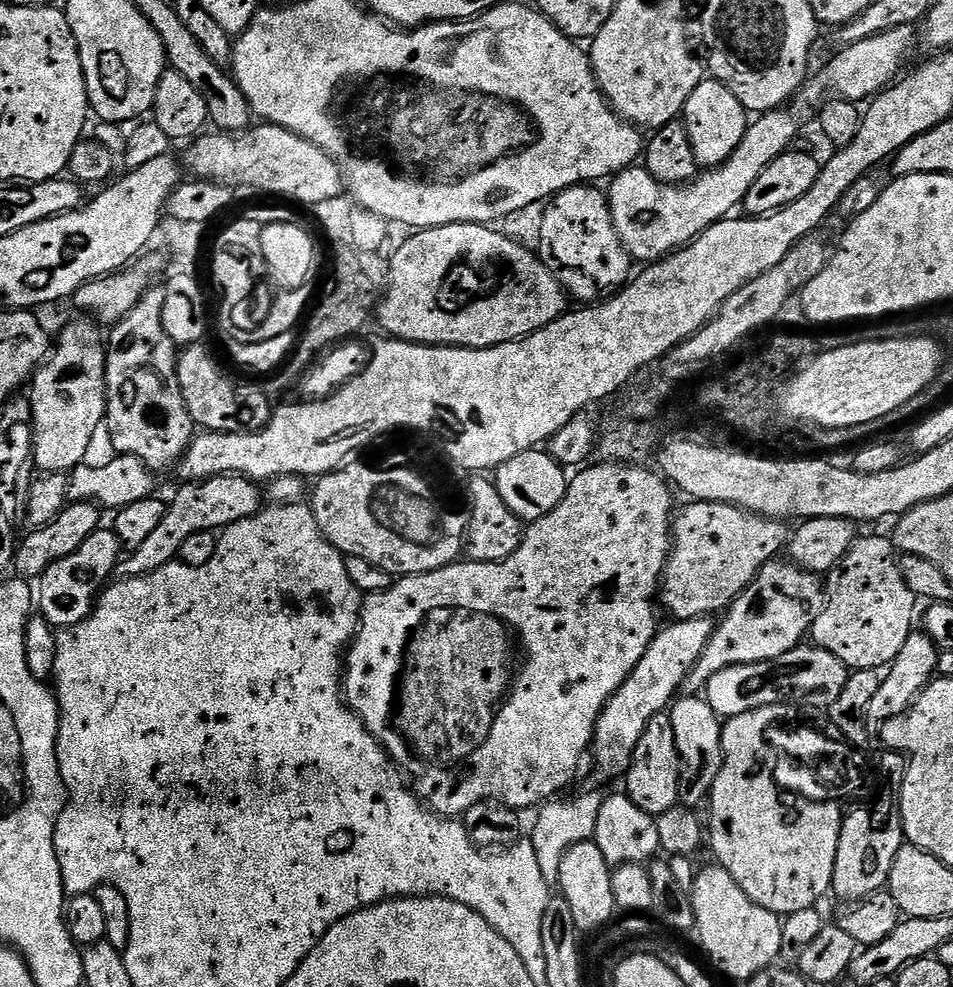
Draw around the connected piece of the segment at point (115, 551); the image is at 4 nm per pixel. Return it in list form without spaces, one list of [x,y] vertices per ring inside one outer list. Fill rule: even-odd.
[[[102,526],[94,534],[90,534],[90,538],[86,538],[86,542],[82,542],[82,546],[78,546],[78,550],[74,550],[74,554],[70,554],[66,558],[62,558],[58,562],[54,562],[46,569],[43,576],[38,580],[38,612],[43,616],[53,628],[63,630],[72,628],[78,622],[82,622],[92,609],[96,606],[96,601],[102,589],[113,579],[116,571],[116,565],[122,559],[122,545],[117,538],[115,531],[111,527]]]

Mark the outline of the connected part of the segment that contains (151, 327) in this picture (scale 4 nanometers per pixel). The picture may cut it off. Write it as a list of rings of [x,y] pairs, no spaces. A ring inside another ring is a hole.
[[[163,287],[149,288],[138,306],[134,306],[126,318],[119,320],[109,331],[112,333],[106,336],[106,432],[108,428],[117,453],[138,458],[156,474],[179,465],[198,428],[190,410],[186,410],[186,402],[178,386],[177,345],[173,344],[162,326],[165,302]]]

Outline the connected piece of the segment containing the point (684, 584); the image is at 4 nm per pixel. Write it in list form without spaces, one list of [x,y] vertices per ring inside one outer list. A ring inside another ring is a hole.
[[[709,500],[688,502],[681,512],[679,509],[675,513],[672,521],[672,551],[668,554],[668,565],[664,568],[658,593],[663,611],[665,608],[673,621],[712,618],[723,613],[748,588],[764,565],[775,561],[779,557],[776,555],[785,551],[789,539],[790,528],[783,520],[758,516],[734,504],[715,504]]]

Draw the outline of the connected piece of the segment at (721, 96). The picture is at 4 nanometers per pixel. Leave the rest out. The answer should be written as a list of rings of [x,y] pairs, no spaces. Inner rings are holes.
[[[705,78],[684,103],[682,119],[690,134],[690,146],[694,146],[696,163],[707,170],[726,162],[738,150],[738,142],[742,142],[750,123],[750,113],[721,80]]]

